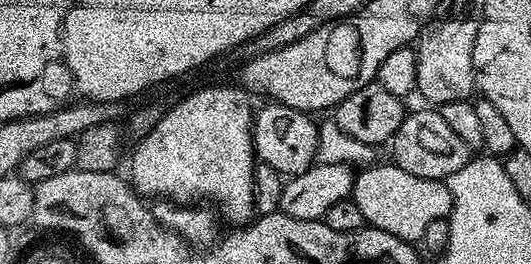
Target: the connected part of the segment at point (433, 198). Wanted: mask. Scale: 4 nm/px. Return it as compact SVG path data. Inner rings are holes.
M370 164L357 171L352 195L356 208L360 208L366 225L388 232L405 242L417 243L432 220L446 218L454 207L450 189L445 181L437 178L412 176L412 172L404 172L404 168L393 164L378 165Z

